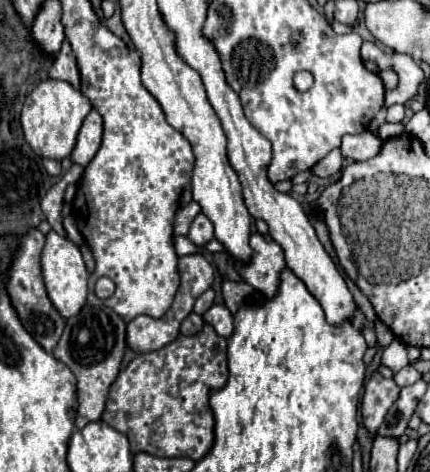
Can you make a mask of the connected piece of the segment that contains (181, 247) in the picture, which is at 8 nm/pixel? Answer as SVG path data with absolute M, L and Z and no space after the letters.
M175 237L175 251L179 257L191 255L191 253L197 253L197 245L193 245L187 237Z

